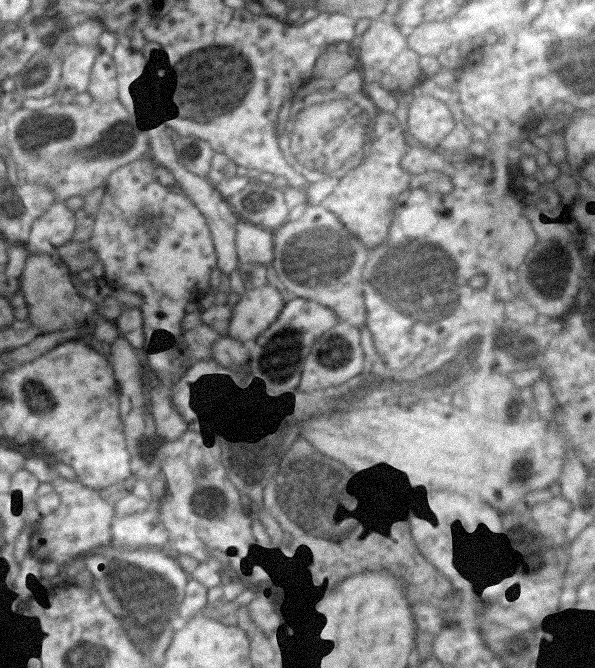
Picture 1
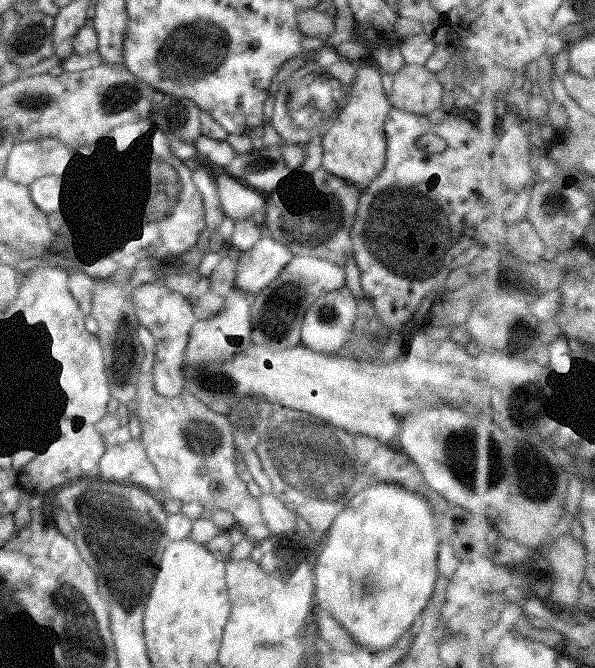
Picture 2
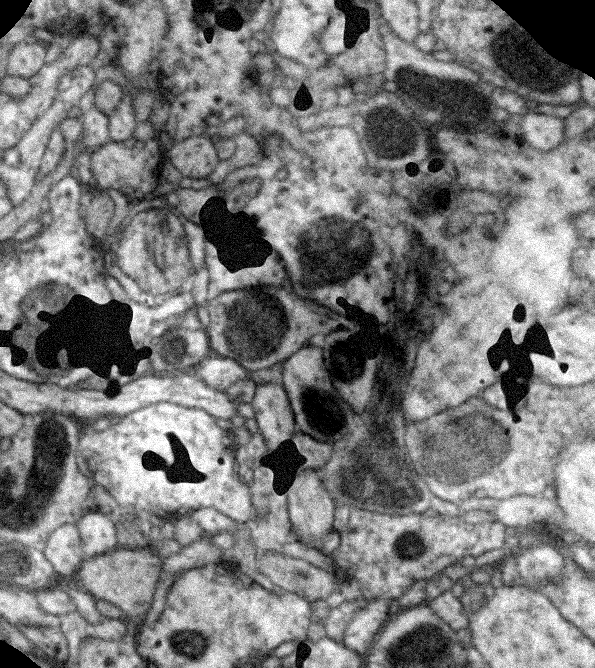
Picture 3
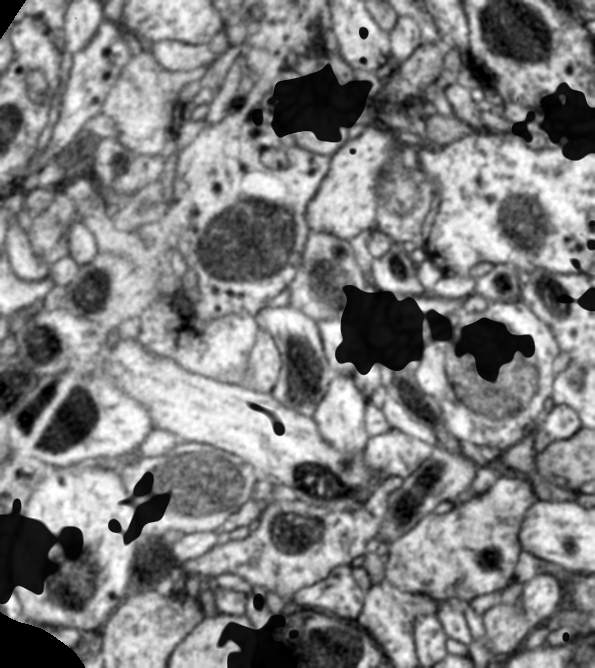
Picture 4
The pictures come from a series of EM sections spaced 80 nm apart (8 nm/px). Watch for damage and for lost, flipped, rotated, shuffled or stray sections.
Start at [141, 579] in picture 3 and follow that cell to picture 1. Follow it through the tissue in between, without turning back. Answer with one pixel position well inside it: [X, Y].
[56, 304]

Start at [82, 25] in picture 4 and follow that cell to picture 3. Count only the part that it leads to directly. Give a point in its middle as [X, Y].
[401, 10]

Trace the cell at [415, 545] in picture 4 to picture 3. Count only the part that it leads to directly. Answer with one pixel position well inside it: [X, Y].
[217, 626]

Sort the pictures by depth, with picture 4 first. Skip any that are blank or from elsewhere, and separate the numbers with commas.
4, 2, 1, 3

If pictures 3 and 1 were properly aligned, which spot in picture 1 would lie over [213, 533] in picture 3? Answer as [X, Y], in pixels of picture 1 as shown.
[117, 330]

